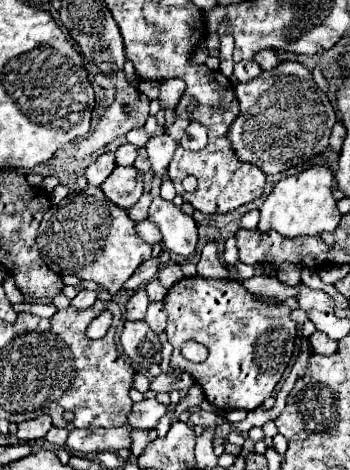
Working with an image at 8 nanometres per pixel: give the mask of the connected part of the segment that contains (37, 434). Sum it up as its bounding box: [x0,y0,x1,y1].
[16,416,52,442]

